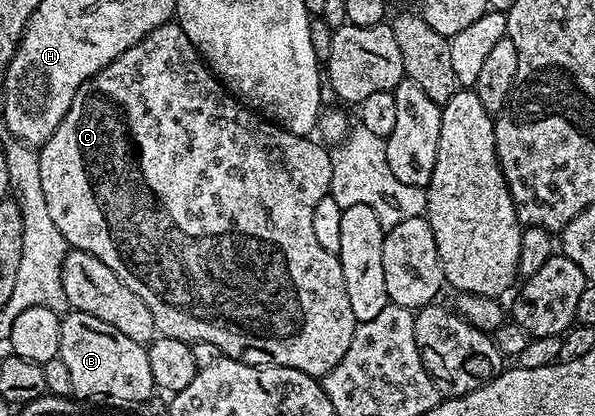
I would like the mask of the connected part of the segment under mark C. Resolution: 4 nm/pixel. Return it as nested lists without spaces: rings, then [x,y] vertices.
[[[168,22],[157,26],[157,30],[153,30],[145,38],[141,38],[141,42],[137,42],[132,48],[125,50],[125,54],[121,54],[113,62],[109,62],[109,66],[105,66],[97,74],[93,74],[90,80],[85,81],[77,90],[65,118],[61,118],[57,130],[42,144],[38,153],[41,166],[41,190],[45,194],[45,203],[49,205],[49,215],[53,217],[57,230],[61,230],[61,234],[74,251],[88,252],[93,254],[93,258],[101,258],[101,262],[105,262],[105,266],[109,266],[109,270],[113,270],[113,274],[117,274],[117,278],[121,278],[121,282],[125,282],[125,286],[129,286],[129,290],[133,290],[133,294],[137,294],[137,298],[141,298],[141,302],[145,302],[145,306],[149,306],[149,314],[153,314],[155,331],[158,335],[184,340],[186,344],[190,345],[197,342],[213,342],[213,346],[217,346],[219,353],[228,360],[240,360],[242,364],[292,368],[316,378],[322,378],[326,372],[333,370],[333,366],[337,366],[337,362],[341,362],[341,358],[345,358],[345,350],[349,350],[349,342],[353,342],[357,323],[353,309],[349,306],[349,294],[345,290],[345,274],[341,270],[338,255],[325,250],[325,246],[321,246],[321,242],[317,242],[316,236],[313,235],[313,210],[317,207],[317,202],[321,202],[321,198],[328,196],[331,190],[331,179],[333,178],[331,153],[318,139],[286,132],[284,128],[272,124],[270,120],[232,96],[219,83],[215,73],[203,63],[203,57],[195,49],[193,42],[189,42],[185,30],[181,30],[179,23]]]

